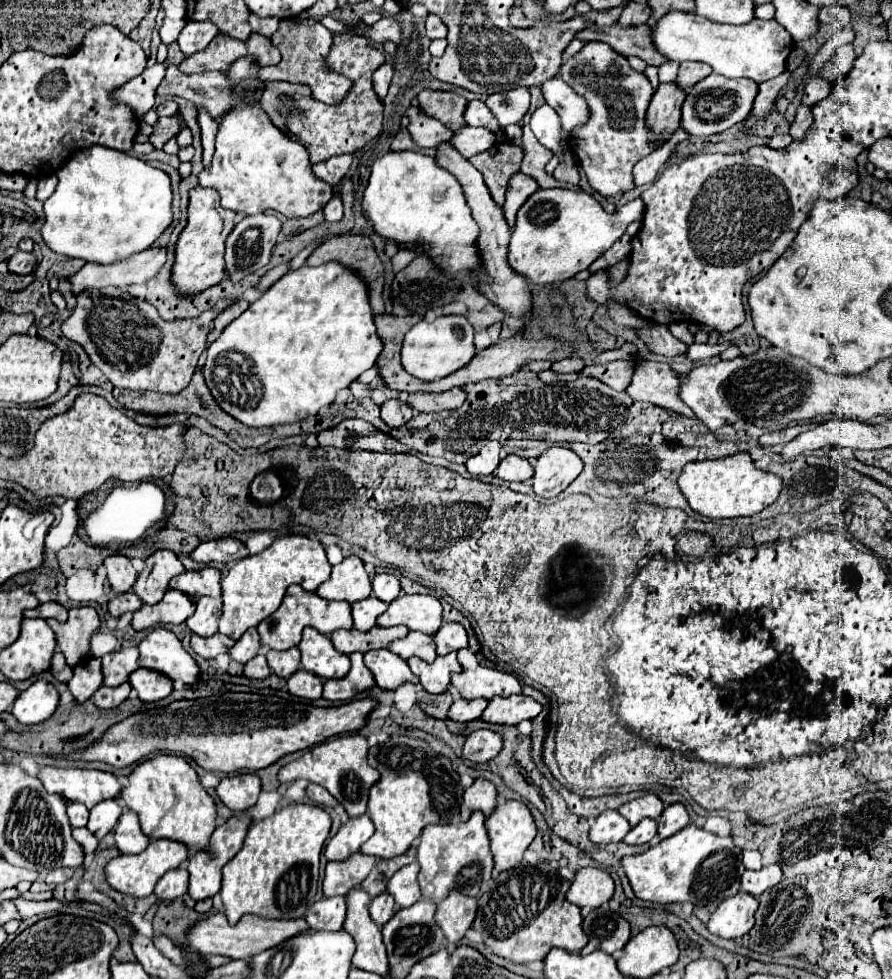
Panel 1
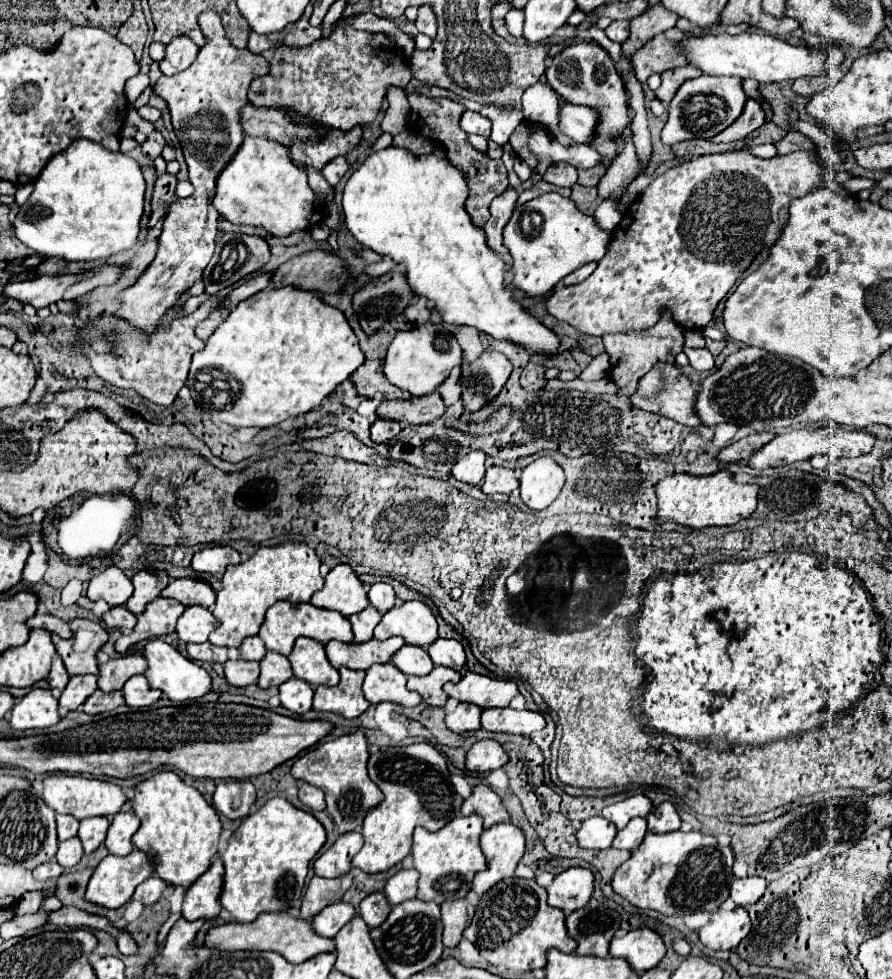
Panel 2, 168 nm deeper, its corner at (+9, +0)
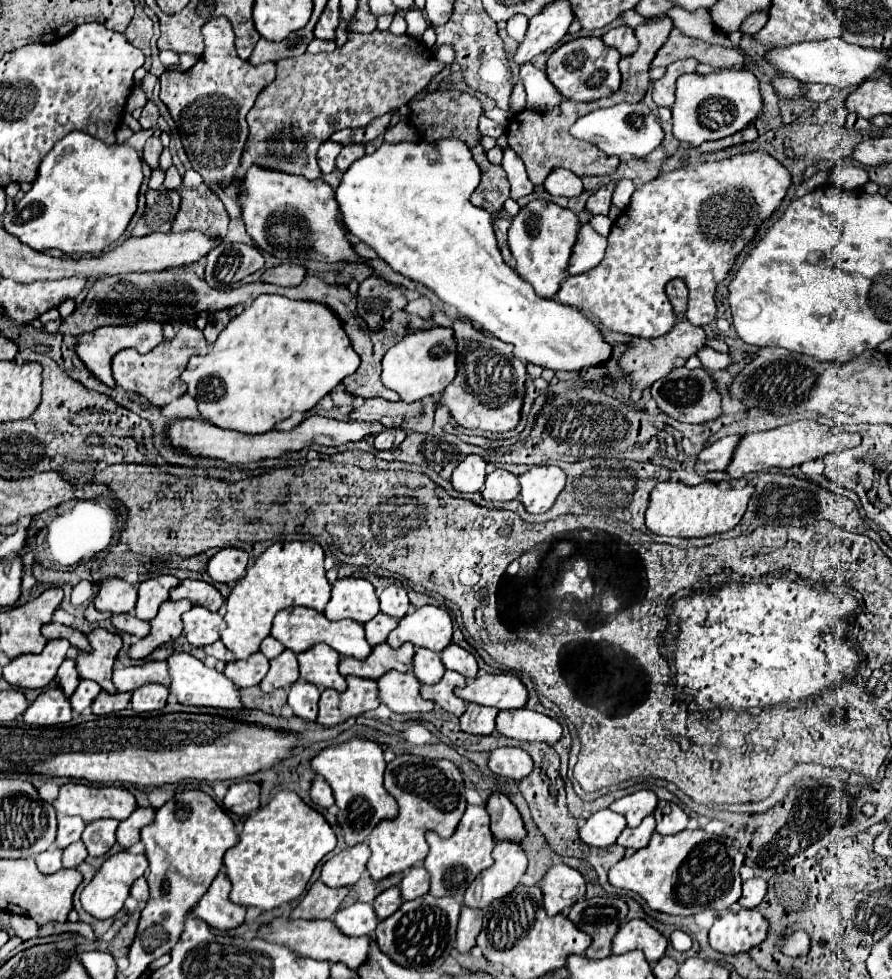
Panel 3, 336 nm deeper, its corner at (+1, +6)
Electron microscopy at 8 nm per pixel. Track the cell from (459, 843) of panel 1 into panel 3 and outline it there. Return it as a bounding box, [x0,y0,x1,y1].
[425,806,495,900]

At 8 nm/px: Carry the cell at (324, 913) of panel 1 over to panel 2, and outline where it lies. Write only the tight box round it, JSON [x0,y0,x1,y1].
[311,900,355,938]

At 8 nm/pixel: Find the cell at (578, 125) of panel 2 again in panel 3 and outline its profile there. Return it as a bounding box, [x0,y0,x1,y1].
[569,102,663,160]

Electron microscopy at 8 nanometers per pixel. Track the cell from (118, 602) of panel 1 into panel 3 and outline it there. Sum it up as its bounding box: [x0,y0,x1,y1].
[111,612,151,638]

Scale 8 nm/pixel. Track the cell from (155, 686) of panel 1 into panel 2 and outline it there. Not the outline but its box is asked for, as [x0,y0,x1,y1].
[123,676,161,706]

